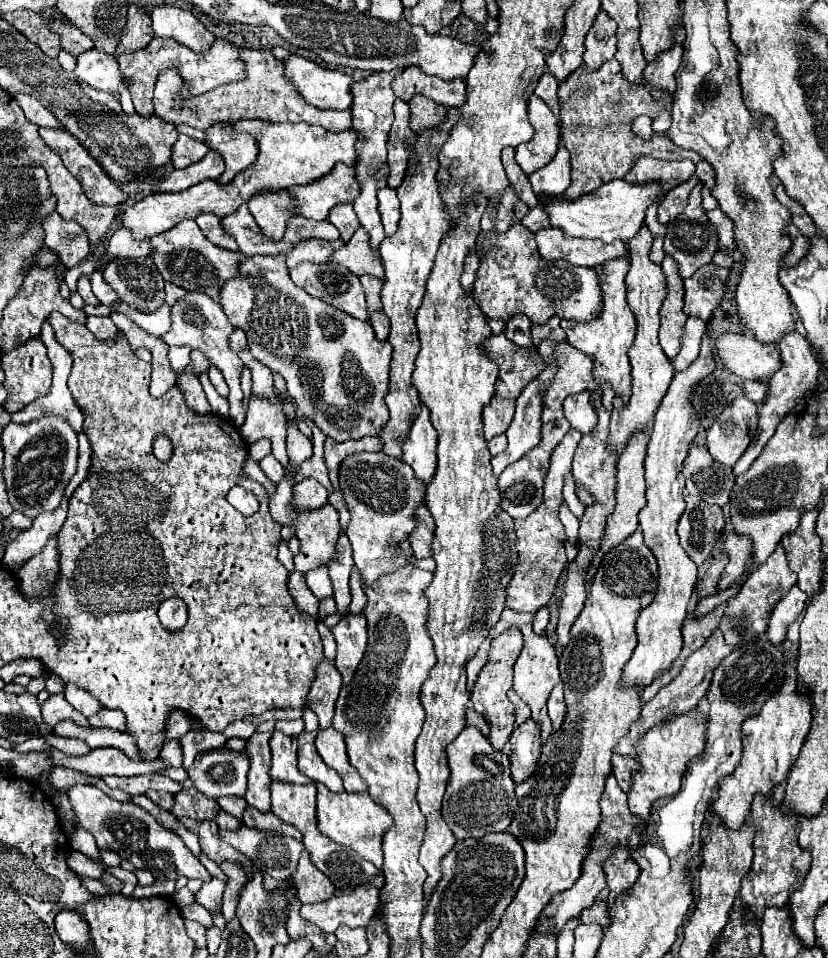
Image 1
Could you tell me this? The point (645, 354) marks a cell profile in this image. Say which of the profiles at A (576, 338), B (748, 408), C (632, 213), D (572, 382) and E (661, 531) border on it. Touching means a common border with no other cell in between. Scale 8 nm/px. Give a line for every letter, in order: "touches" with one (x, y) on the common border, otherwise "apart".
A: touches (635, 332)
B: apart
C: touches (636, 235)
D: touches (613, 402)
E: touches (661, 401)

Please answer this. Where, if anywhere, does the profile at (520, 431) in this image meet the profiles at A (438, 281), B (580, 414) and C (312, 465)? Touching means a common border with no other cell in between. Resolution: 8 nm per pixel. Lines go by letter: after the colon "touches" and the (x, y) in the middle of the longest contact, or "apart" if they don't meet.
A: touches (492, 467)
B: apart
C: apart

